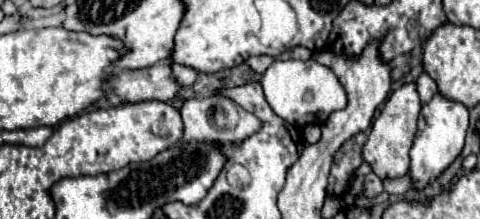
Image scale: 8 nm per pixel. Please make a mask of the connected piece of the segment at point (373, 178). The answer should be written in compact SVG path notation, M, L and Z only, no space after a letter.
M369 173L369 175L365 177L365 191L363 191L363 195L365 195L365 197L375 197L375 195L379 195L381 191L383 191L383 181L381 181L377 175Z

